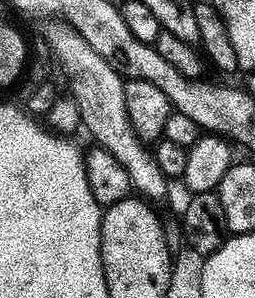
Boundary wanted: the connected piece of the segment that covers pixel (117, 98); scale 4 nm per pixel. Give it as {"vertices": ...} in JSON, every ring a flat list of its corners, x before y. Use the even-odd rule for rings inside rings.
{"vertices":[[61,20,47,22,50,23,46,26,46,42,70,85,70,94,74,97,74,106,78,109,78,118,83,128,95,138,93,141,97,145,112,152,112,156,124,164,124,172,128,172,131,187,143,199,155,200,162,197,166,192,166,174,161,164,150,155,151,149,136,136,128,120,128,108,124,104,126,82,122,75,69,23]]}

